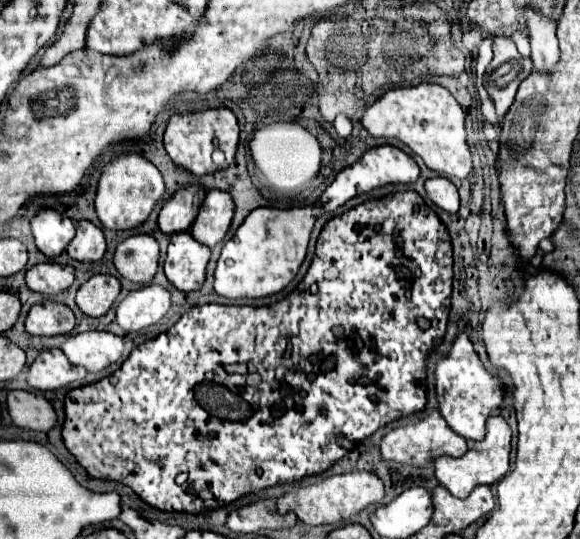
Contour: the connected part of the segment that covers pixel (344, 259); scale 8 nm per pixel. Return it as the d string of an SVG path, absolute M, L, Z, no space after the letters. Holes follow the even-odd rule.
M399 191L391 193L383 199L371 199L357 205L343 215L329 219L317 239L315 257L311 261L311 283L307 277L297 285L295 291L289 293L283 301L271 305L271 317L245 317L245 307L237 305L197 305L191 307L183 317L165 333L157 335L151 341L135 347L125 363L115 373L117 383L111 385L105 379L95 383L71 389L65 395L65 421L63 421L63 441L69 453L77 459L77 463L87 471L89 477L95 479L111 479L129 485L145 503L161 509L161 511L185 511L185 513L203 513L207 509L215 509L229 505L245 493L253 493L265 487L273 487L279 483L293 483L307 475L317 475L329 469L335 461L347 455L337 439L347 437L351 443L359 443L367 439L381 425L391 423L399 417L419 413L425 407L425 359L433 345L445 335L445 325L449 317L449 297L451 297L451 281L453 281L453 247L451 237L443 221L431 211L423 197L415 191ZM395 247L403 247L403 259L395 259ZM333 327L343 327L343 337L335 337ZM243 363L247 365L247 373L227 373L227 365ZM185 471L189 475L185 485L175 483L175 475Z

